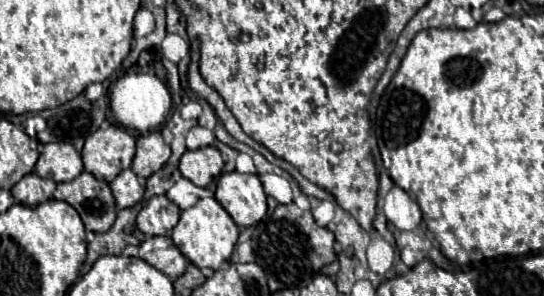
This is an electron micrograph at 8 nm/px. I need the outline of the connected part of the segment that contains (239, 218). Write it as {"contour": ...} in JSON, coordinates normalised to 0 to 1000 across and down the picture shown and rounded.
{"contour":[[[408,588],[397,622],[397,676],[438,764],[467,764],[489,726],[489,655],[471,588]]]}

